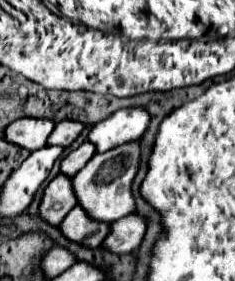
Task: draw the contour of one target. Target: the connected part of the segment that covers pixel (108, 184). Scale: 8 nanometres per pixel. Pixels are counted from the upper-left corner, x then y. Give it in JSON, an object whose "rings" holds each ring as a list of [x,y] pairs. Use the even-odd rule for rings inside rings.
{"rings":[[[137,140],[131,144],[123,144],[123,148],[115,148],[111,152],[93,156],[71,180],[77,204],[87,212],[87,216],[91,220],[97,222],[105,222],[105,224],[113,224],[121,218],[125,218],[127,214],[133,212],[135,202],[133,202],[133,194],[131,194],[131,182],[137,174],[137,166],[139,166],[139,144]]]}

